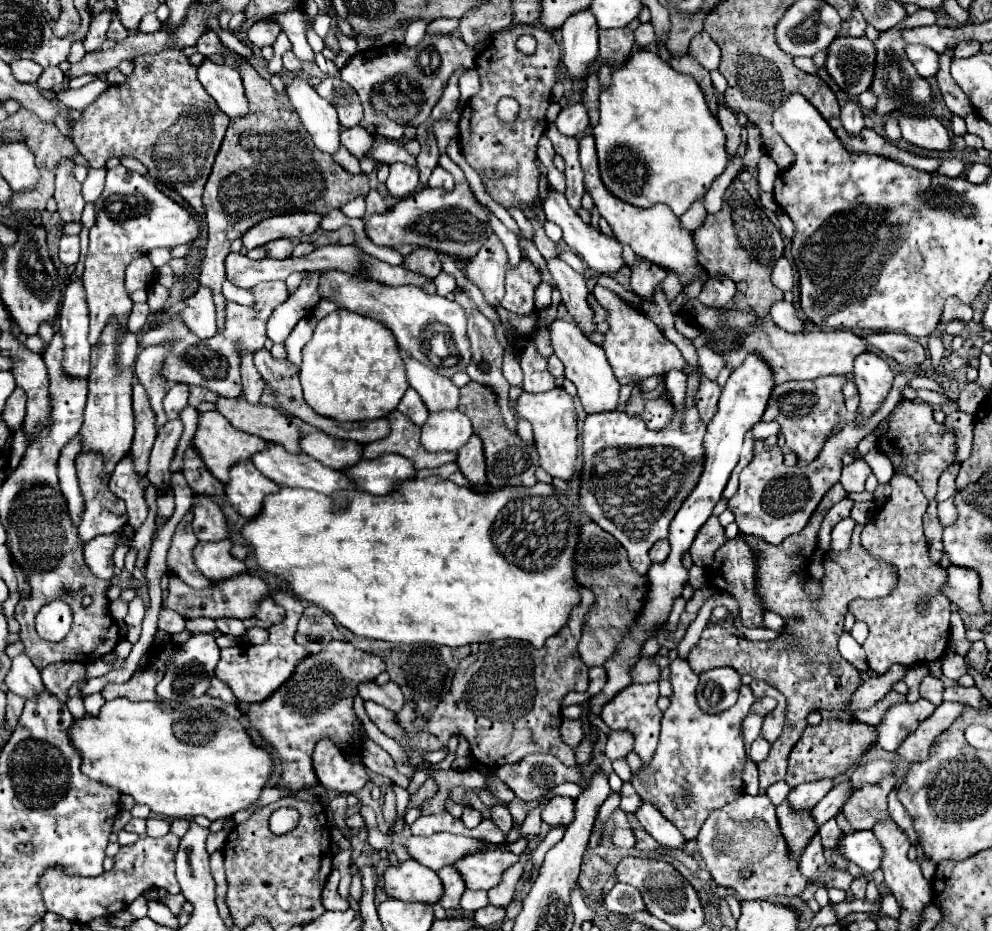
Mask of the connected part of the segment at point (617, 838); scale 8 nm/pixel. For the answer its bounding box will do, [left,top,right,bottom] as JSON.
[611,829,636,847]

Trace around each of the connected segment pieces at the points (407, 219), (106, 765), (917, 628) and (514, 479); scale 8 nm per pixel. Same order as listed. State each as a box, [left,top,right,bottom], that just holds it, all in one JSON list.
[[366,156,492,260],[70,700,274,820],[850,474,950,674],[458,382,540,488]]

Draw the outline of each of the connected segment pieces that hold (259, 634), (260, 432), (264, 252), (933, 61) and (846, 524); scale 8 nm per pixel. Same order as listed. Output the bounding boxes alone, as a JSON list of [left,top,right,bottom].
[[244,626,268,644],[216,396,302,454],[246,240,296,260],[906,44,938,78],[832,518,856,552]]

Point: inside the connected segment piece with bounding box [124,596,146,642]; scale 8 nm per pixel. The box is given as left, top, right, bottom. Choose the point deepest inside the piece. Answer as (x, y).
(136, 613)

